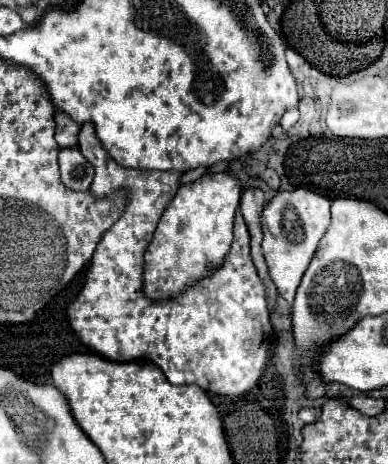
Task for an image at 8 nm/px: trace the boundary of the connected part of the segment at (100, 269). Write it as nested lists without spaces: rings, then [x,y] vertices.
[[[92,123],[82,125],[78,147],[96,169],[90,187],[96,197],[106,197],[118,187],[128,191],[124,215],[98,243],[86,273],[86,283],[68,307],[70,325],[78,329],[80,341],[110,361],[152,361],[164,371],[172,385],[194,383],[216,395],[242,395],[252,389],[266,363],[274,331],[264,287],[250,257],[250,233],[248,227],[244,227],[240,211],[234,219],[234,241],[222,267],[200,279],[198,285],[186,287],[176,299],[162,303],[152,301],[142,291],[144,253],[168,199],[172,199],[180,187],[182,173],[126,169],[118,165],[100,145]]]

